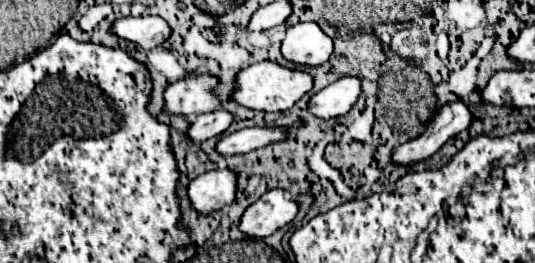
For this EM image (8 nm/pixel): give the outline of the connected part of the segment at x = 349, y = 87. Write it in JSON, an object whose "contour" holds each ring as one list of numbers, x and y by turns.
{"contour":[[343,76,309,100,309,112,325,120,343,116,355,106,361,92,361,80,357,76]]}

